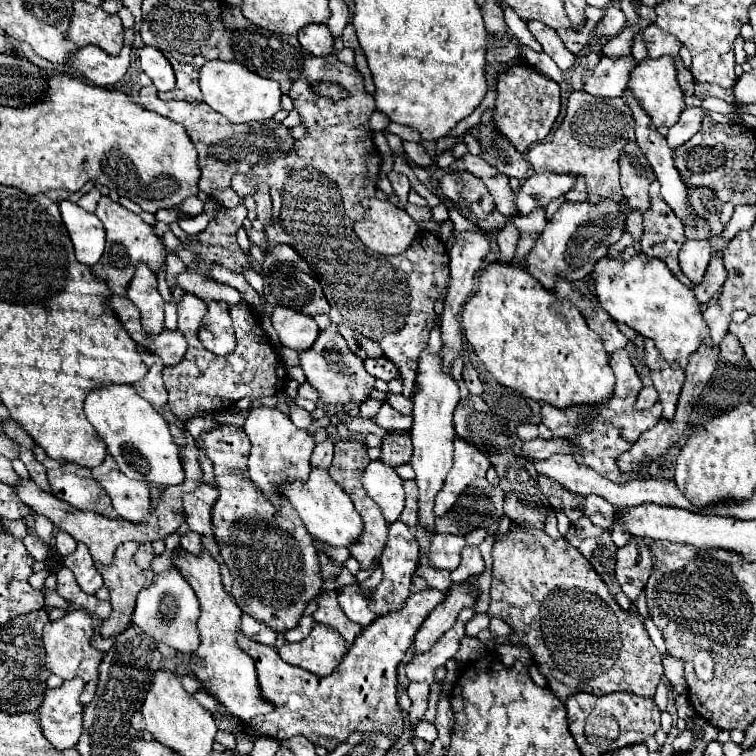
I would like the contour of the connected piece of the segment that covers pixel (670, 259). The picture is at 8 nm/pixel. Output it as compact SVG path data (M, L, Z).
M650 185L650 209L644 211L644 235L640 249L648 257L662 259L672 271L678 271L678 249L684 245L684 227L670 205L660 195L660 185Z

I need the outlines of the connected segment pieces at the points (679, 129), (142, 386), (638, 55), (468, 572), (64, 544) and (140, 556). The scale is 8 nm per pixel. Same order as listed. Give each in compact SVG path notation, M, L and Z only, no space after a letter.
M692 107L692 109L686 109L682 115L680 115L680 121L676 125L670 127L668 135L666 135L666 141L670 145L670 149L676 149L680 145L684 145L698 129L700 129L700 123L702 123L702 117L704 117L704 109L702 107Z
M140 347L140 355L142 355L142 361L148 365L148 373L144 375L144 379L134 383L134 389L140 397L150 401L154 407L164 407L166 399L168 399L168 393L166 393L166 387L162 381L164 365L156 353L150 353L144 347Z
M639 32L634 38L631 54L638 62L647 57L647 50L641 32Z
M464 547L462 561L460 561L458 569L452 571L450 577L452 577L452 583L462 583L472 575L484 573L484 569L486 569L486 565L484 565L484 559L480 555L480 549L478 547Z
M58 531L58 533L54 535L54 545L56 545L56 551L58 551L62 557L66 557L66 555L70 555L70 553L76 551L76 541L74 541L70 535L66 535L64 531Z
M142 543L140 549L138 549L138 553L134 555L136 563L138 563L142 569L150 569L154 557L156 557L156 553L154 553L154 549L152 549L152 543Z

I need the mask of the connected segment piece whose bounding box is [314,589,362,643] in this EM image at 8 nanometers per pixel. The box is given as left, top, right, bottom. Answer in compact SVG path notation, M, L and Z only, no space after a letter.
M336 589L334 591L322 591L318 595L318 609L314 611L314 619L316 619L316 623L334 627L348 643L352 643L362 631L362 627L358 627L356 623L352 623L344 615L344 611L338 603L338 591Z

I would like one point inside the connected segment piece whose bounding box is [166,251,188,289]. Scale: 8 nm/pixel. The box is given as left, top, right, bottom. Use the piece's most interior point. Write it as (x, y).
(173, 264)

